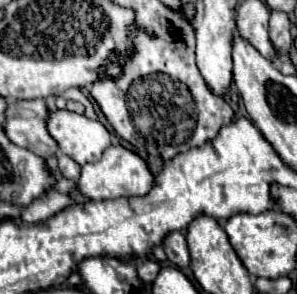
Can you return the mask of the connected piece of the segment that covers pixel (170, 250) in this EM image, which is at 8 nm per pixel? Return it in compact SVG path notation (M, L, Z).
M181 232L169 234L165 244L163 244L163 250L165 250L171 264L175 264L179 268L189 268L191 258L189 258L189 248L187 248L185 234L181 234Z

